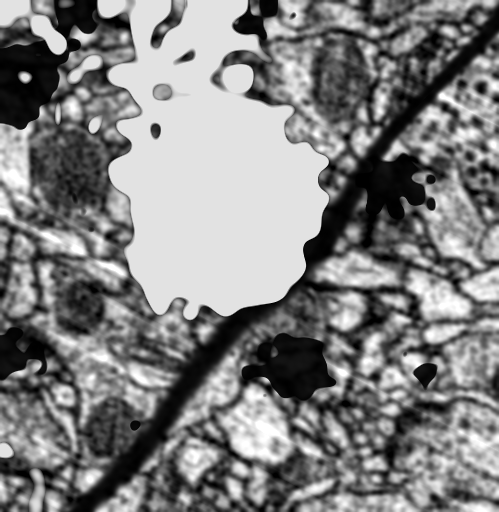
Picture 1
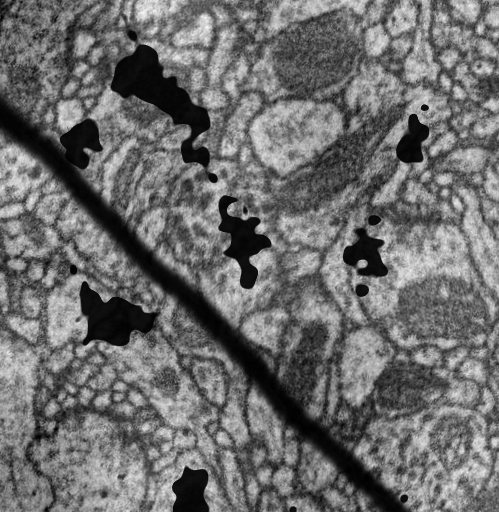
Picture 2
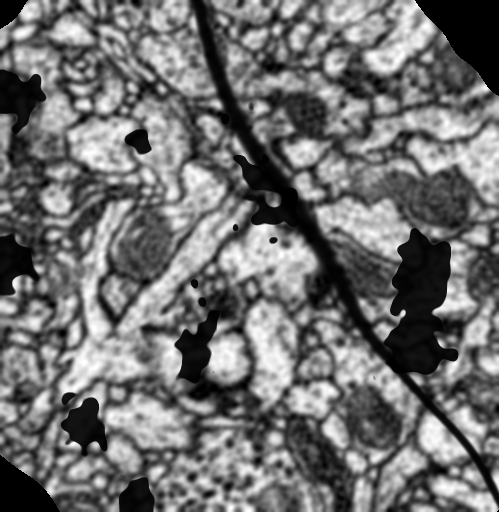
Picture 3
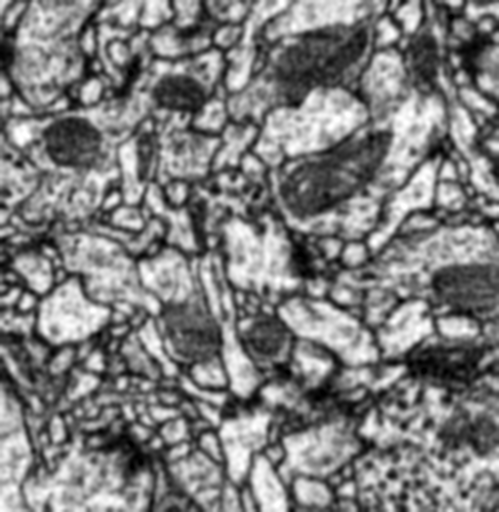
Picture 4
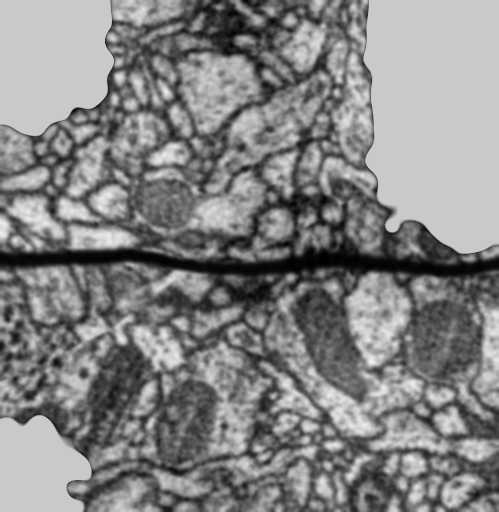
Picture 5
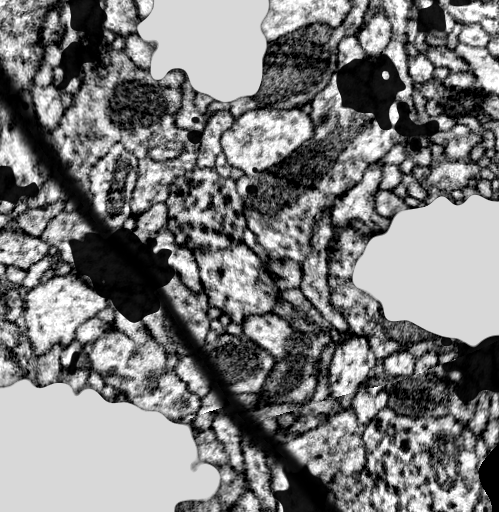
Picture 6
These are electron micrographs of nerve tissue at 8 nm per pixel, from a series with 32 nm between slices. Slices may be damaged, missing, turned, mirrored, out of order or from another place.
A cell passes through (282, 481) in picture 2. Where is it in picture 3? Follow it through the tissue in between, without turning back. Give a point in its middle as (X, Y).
(118, 394)

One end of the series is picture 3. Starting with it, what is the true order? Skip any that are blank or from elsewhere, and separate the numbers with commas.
3, 4, 1, 5, 6, 2

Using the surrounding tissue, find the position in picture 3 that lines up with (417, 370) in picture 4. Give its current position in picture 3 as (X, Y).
(288, 432)

